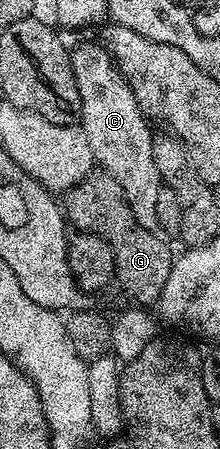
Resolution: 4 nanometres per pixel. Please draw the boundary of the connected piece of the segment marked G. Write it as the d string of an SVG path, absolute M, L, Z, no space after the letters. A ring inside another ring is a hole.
M103 169L93 170L77 187L67 192L66 219L77 232L88 232L104 238L113 249L116 262L115 282L140 305L155 304L159 300L162 289L166 289L166 277L170 277L174 251L171 251L165 240L156 231L142 229L130 213L130 205L126 201L126 193L122 193L122 185L114 181Z

